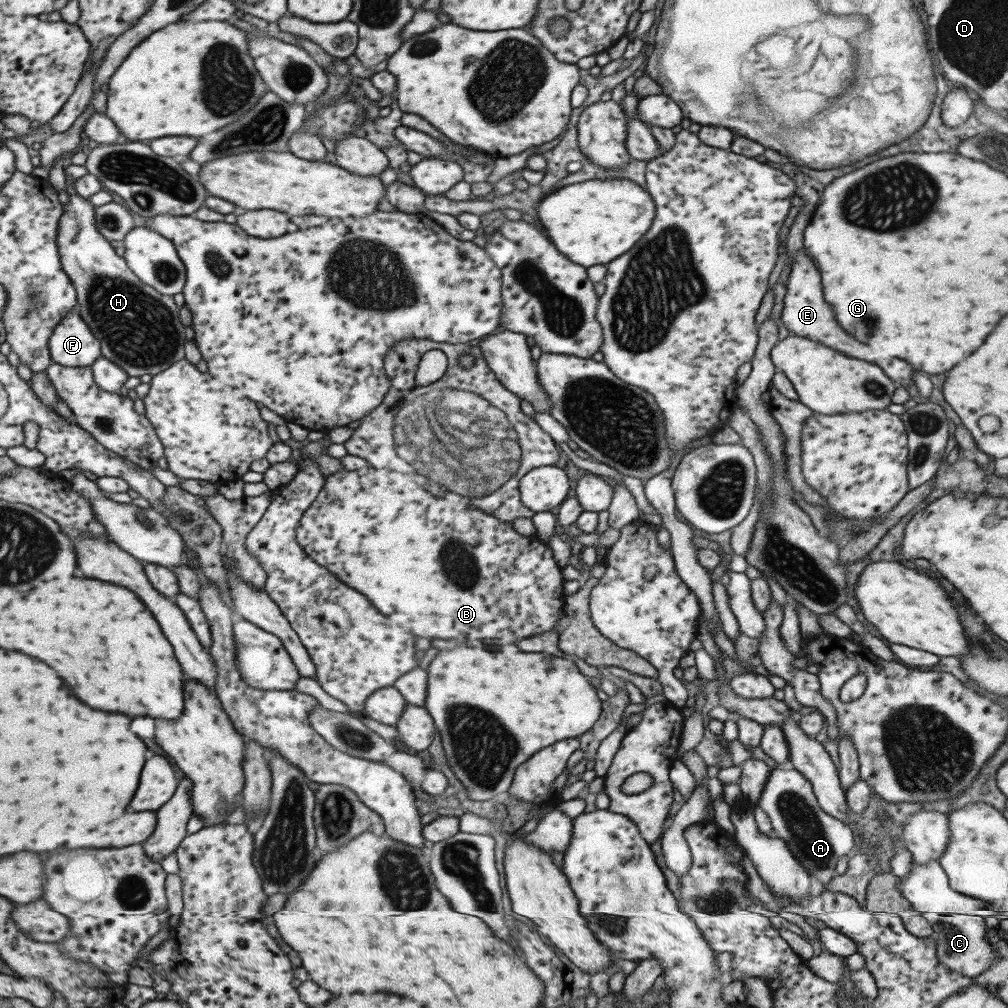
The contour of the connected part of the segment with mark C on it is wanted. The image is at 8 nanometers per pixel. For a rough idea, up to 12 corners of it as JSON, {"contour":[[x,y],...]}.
{"contour":[[925,914],[935,956],[961,976],[995,962],[982,917]]}

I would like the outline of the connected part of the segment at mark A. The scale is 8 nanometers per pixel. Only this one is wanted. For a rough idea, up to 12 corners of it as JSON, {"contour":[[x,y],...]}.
{"contour":[[771,768],[755,806],[823,887],[855,845],[798,770]]}

